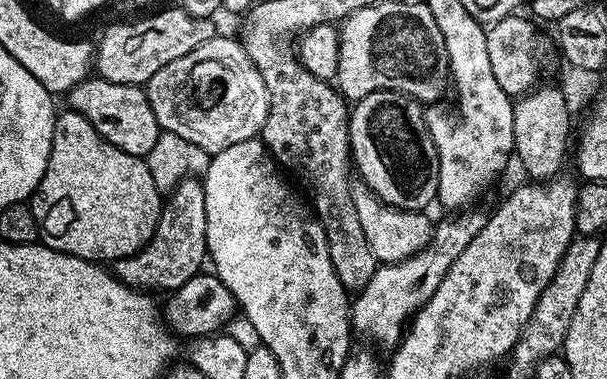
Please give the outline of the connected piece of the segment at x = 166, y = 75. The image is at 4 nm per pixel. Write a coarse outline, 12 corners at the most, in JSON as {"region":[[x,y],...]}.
{"region":[[222,36],[145,83],[160,131],[209,156],[271,107],[242,41]]}

